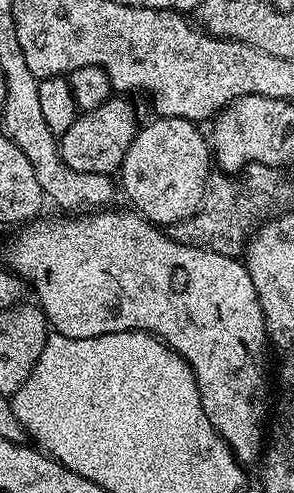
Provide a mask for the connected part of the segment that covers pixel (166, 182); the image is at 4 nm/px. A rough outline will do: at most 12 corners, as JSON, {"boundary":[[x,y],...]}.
{"boundary":[[143,123],[120,188],[169,226],[200,206],[212,148],[197,123]]}

